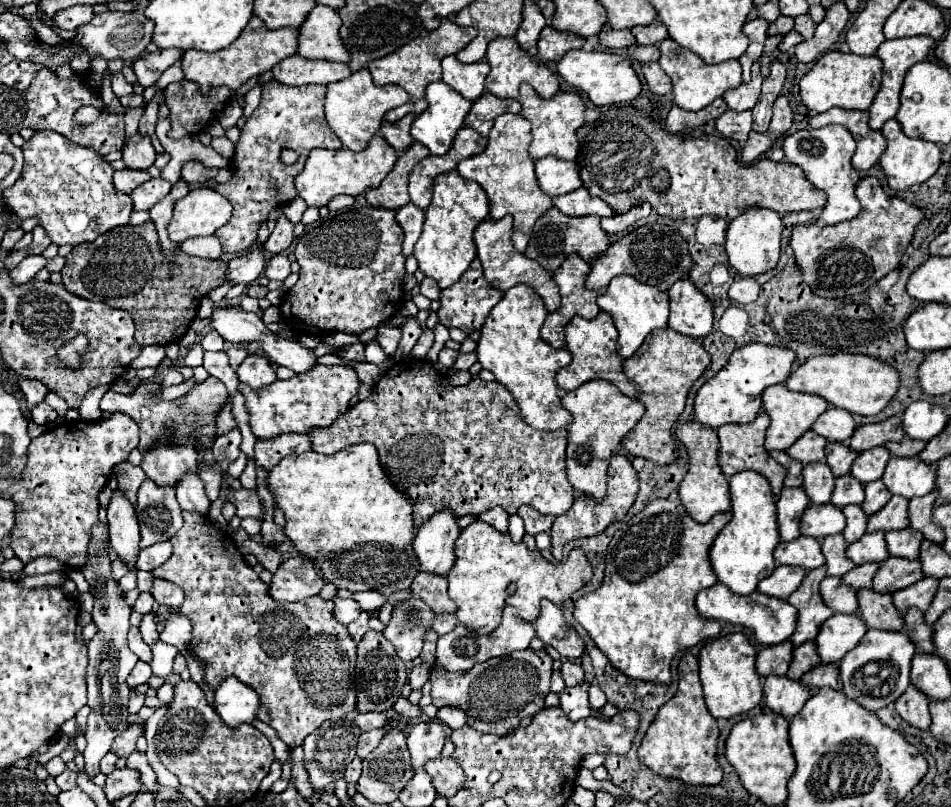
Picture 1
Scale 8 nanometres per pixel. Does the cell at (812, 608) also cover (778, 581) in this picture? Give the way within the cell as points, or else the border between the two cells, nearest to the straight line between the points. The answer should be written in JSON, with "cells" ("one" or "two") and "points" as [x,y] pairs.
{"cells":"two","points":[[788,600],[788,597],[798,589],[807,572]]}

